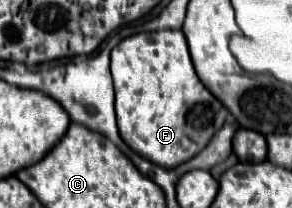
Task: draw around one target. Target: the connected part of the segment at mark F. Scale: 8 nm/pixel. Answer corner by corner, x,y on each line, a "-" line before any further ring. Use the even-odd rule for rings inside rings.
181,30
141,32
125,38
111,50
111,74
121,138
131,150
157,166
175,168
191,160
225,124
227,108
197,78
-
197,104
207,108
203,122
187,116

